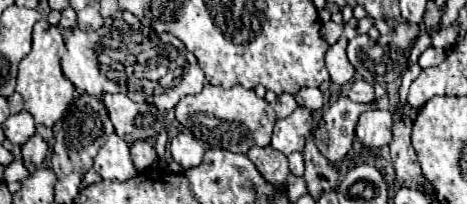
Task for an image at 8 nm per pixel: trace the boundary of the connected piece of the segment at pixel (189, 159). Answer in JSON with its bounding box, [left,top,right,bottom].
[171,133,205,169]

